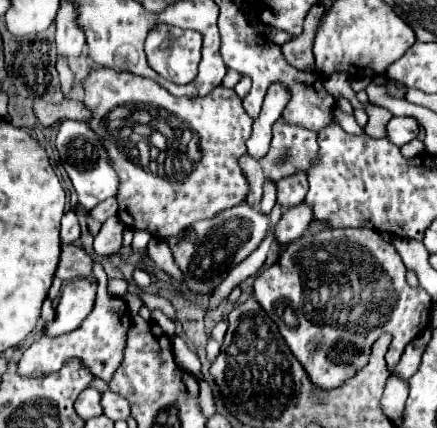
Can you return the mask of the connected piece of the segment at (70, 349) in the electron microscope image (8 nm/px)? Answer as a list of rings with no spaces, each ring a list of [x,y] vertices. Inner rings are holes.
[[[97,262],[93,265],[94,277],[97,279],[98,287],[96,293],[96,306],[94,310],[88,314],[88,318],[72,332],[58,336],[58,338],[40,338],[36,340],[22,356],[20,364],[18,364],[18,374],[20,376],[46,376],[52,374],[56,370],[62,368],[62,364],[68,358],[82,358],[86,362],[86,366],[90,368],[90,372],[98,378],[102,378],[104,382],[112,380],[112,374],[118,370],[120,360],[124,358],[124,346],[126,346],[126,332],[132,324],[130,318],[130,310],[126,306],[126,302],[118,296],[110,296],[108,294],[108,276],[104,272],[101,265]]]

